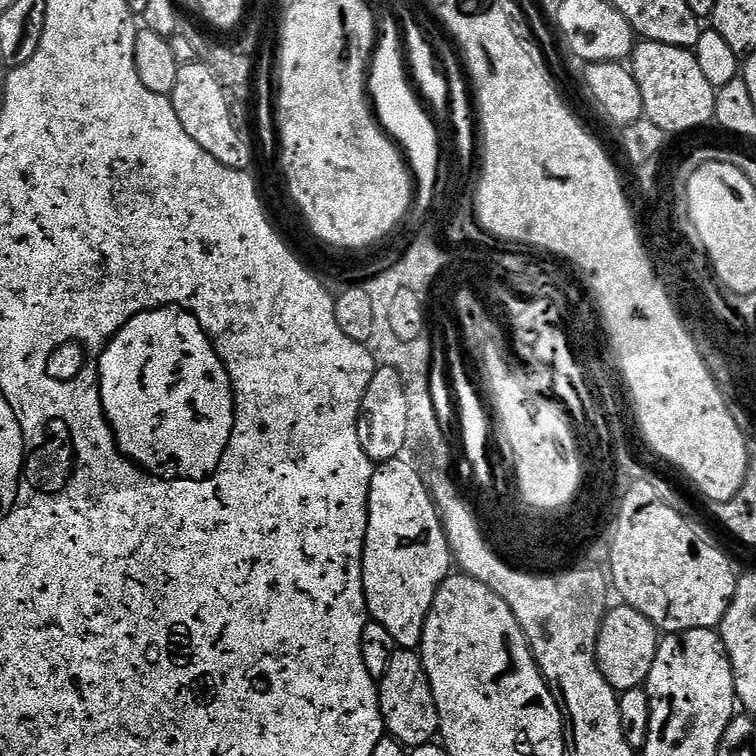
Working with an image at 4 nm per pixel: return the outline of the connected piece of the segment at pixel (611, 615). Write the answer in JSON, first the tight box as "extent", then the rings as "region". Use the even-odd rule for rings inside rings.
{"extent":[596,606,658,693],"region":[[[627,606],[609,607],[604,613],[604,621],[596,639],[596,664],[600,675],[617,693],[629,692],[635,688],[644,688],[648,675],[654,666],[658,629],[638,610]]]}

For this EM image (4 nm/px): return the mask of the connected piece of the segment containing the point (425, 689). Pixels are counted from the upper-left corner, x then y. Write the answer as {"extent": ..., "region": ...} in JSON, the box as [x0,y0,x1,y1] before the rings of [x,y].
{"extent":[378,650,440,750],"region":[[[396,650],[389,658],[384,676],[378,680],[378,687],[380,713],[384,719],[387,735],[403,744],[408,750],[421,748],[422,745],[431,744],[437,739],[440,719],[419,651]]]}

